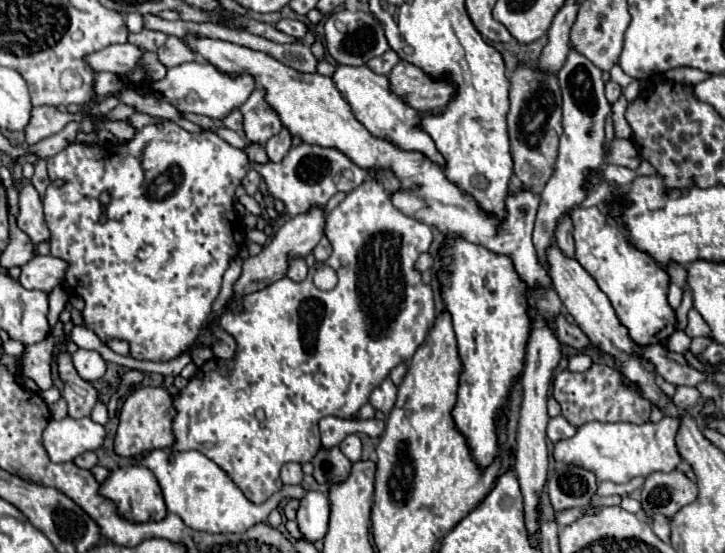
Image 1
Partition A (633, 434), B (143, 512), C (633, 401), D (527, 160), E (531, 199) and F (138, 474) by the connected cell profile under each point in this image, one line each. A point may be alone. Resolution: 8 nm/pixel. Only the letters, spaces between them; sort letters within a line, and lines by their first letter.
A
B F
C
D
E

